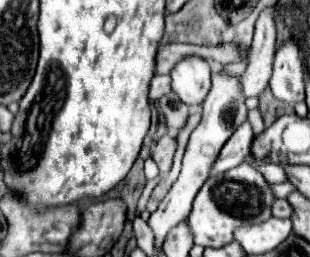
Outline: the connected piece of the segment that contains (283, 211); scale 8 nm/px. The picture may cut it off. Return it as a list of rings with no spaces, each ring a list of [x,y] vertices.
[[[275,198],[275,200],[273,200],[271,214],[277,216],[277,218],[289,218],[289,216],[291,216],[291,208],[289,208],[287,200],[283,200],[283,198]]]

